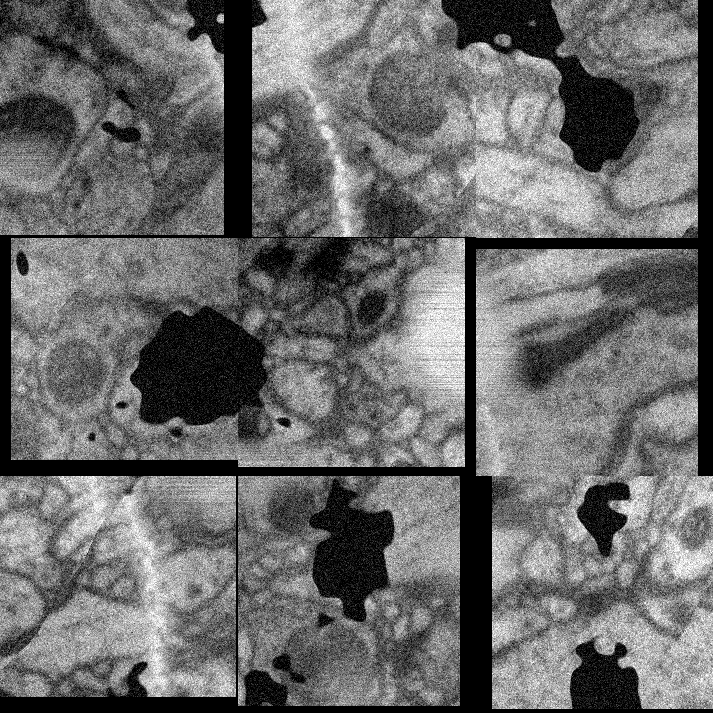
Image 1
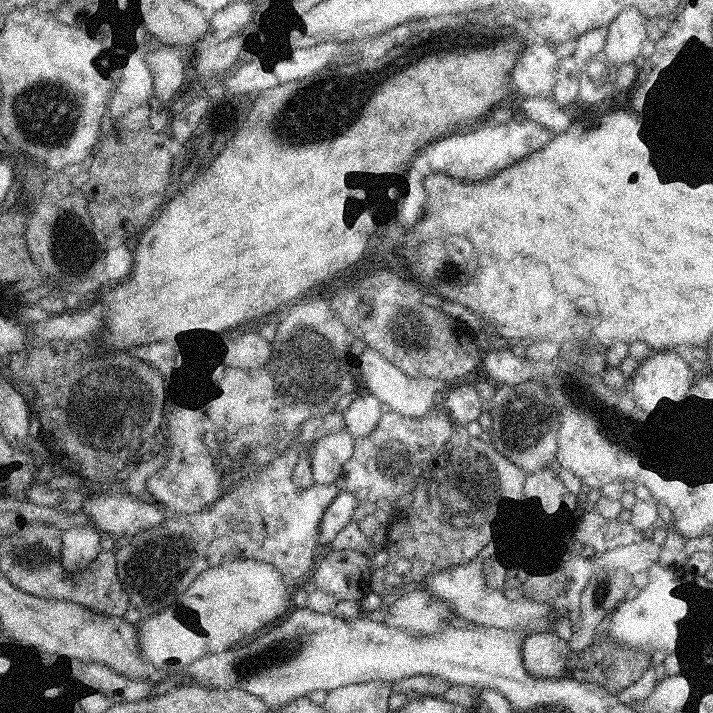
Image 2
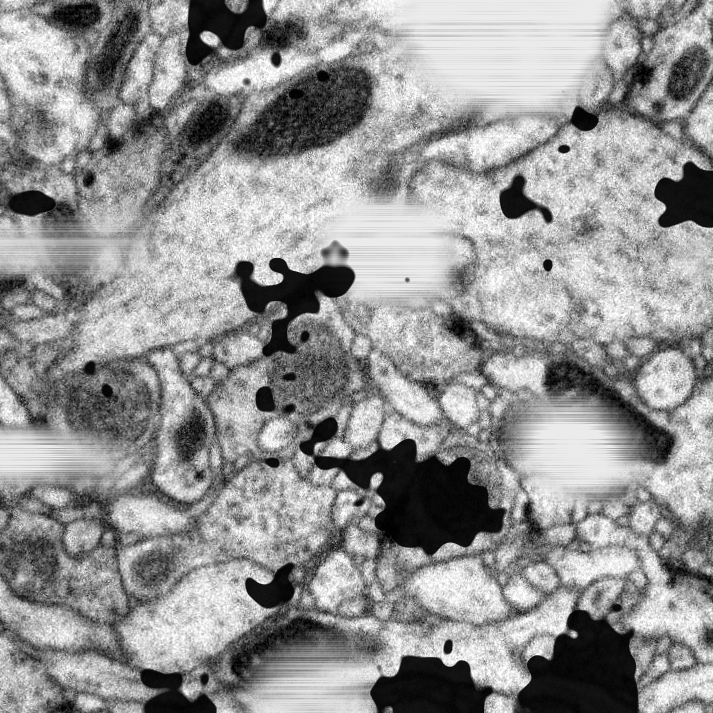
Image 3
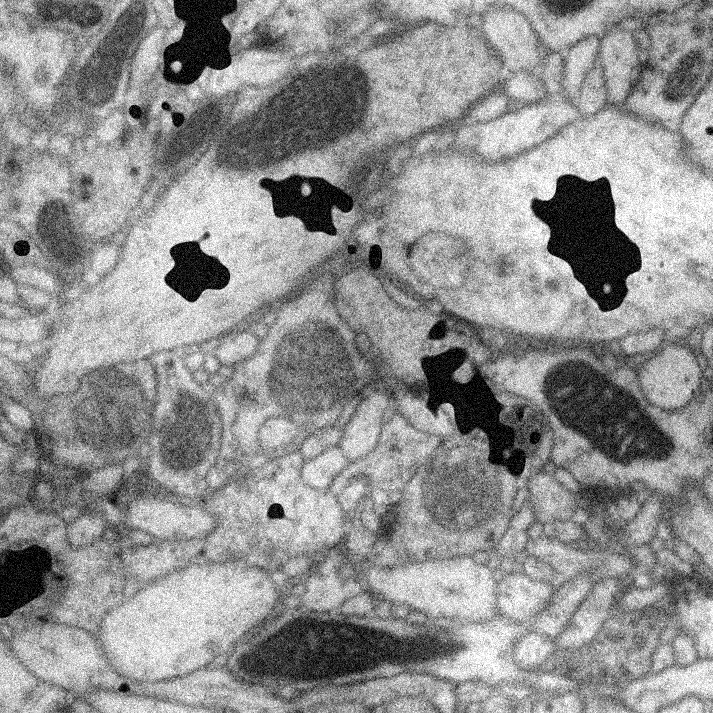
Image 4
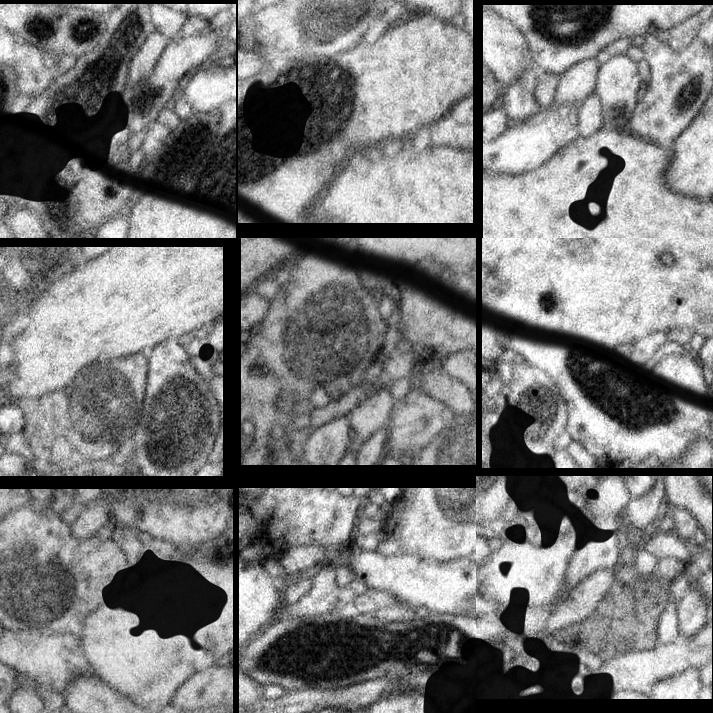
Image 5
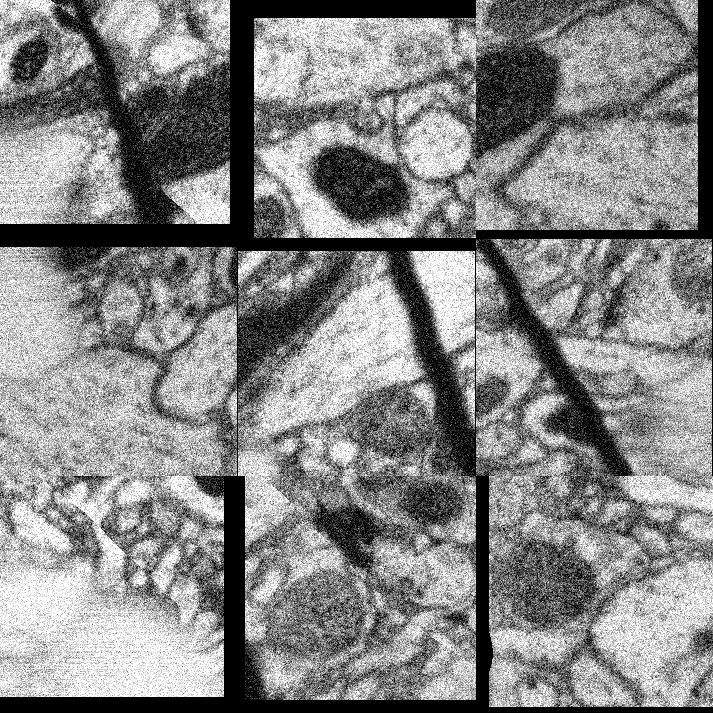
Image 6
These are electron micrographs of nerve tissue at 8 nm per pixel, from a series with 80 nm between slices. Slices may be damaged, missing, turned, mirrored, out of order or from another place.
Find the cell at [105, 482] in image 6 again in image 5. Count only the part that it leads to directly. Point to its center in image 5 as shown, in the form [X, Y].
[600, 549]

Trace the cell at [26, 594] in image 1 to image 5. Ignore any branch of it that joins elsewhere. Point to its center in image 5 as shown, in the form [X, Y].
[147, 642]

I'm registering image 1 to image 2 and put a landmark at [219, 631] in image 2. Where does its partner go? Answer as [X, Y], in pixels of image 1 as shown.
[669, 181]

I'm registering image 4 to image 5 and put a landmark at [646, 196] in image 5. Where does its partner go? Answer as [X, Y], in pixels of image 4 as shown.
[646, 174]

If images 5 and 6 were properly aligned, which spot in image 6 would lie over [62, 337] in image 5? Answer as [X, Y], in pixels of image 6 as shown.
[352, 357]

